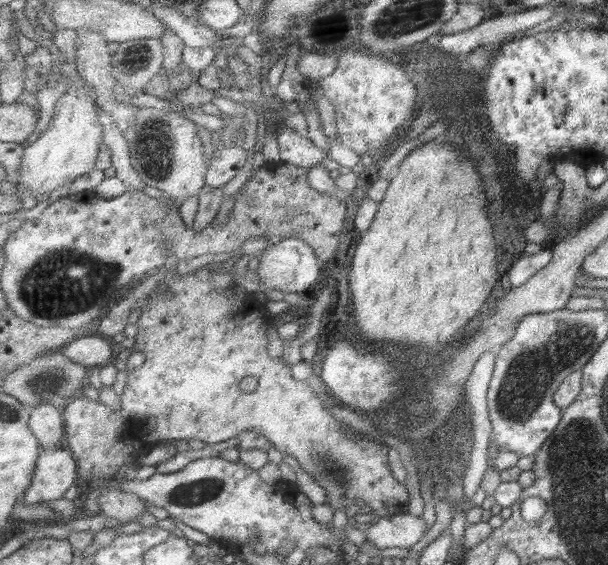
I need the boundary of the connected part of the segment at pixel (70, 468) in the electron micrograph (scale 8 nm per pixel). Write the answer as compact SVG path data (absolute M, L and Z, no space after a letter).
M41 445L32 486L24 496L25 504L49 504L63 498L78 480L78 464L79 461L66 445L52 448Z

